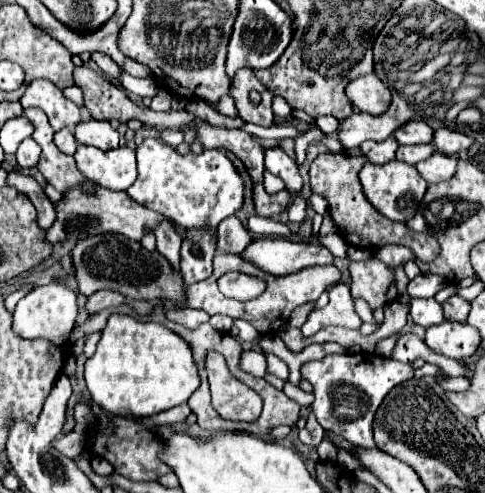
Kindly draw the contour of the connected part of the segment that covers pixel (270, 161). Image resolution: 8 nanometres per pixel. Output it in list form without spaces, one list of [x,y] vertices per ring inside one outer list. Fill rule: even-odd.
[[[267,148],[265,150],[265,168],[271,174],[283,178],[285,186],[287,186],[287,190],[291,194],[297,192],[303,186],[303,180],[301,180],[299,172],[297,172],[295,160],[291,160],[281,148]]]

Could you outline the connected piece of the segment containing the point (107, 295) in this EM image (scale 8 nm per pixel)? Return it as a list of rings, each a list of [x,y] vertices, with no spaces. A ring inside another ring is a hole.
[[[99,290],[99,292],[95,292],[93,296],[87,298],[85,310],[87,310],[89,316],[95,316],[95,314],[99,314],[99,312],[105,310],[105,308],[113,308],[113,306],[119,306],[119,304],[123,304],[123,302],[125,302],[125,298],[123,298],[119,292]]]

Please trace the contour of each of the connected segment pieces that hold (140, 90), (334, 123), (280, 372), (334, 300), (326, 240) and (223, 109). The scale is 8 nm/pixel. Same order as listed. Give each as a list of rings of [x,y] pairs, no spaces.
[[[119,68],[119,84],[133,92],[133,94],[139,94],[139,96],[155,96],[157,94],[157,88],[155,88],[155,82],[151,78],[131,78],[131,74],[123,72],[123,68]]]
[[[330,115],[319,116],[316,119],[316,124],[325,134],[332,134],[335,133],[339,127],[339,120]]]
[[[265,354],[265,358],[267,358],[267,374],[275,374],[277,378],[281,378],[281,380],[287,380],[287,364],[281,360],[281,358],[277,358],[275,354]]]
[[[335,284],[329,290],[329,304],[323,308],[315,308],[307,322],[301,326],[303,336],[313,336],[321,328],[327,326],[343,326],[357,330],[361,326],[361,318],[355,312],[355,302],[349,292],[349,284]]]
[[[331,233],[327,236],[317,234],[316,238],[321,245],[330,250],[334,257],[347,257],[348,244],[343,240],[343,237],[338,233]]]
[[[225,94],[225,96],[219,100],[219,104],[215,106],[215,110],[221,112],[221,114],[225,114],[225,116],[231,116],[231,118],[237,116],[237,112],[235,112],[235,100],[231,100],[229,94]]]

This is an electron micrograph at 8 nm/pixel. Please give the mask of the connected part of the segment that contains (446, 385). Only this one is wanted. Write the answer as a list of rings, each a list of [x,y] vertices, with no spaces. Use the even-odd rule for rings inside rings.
[[[463,377],[437,378],[437,383],[446,391],[462,392],[469,387],[469,381]]]

